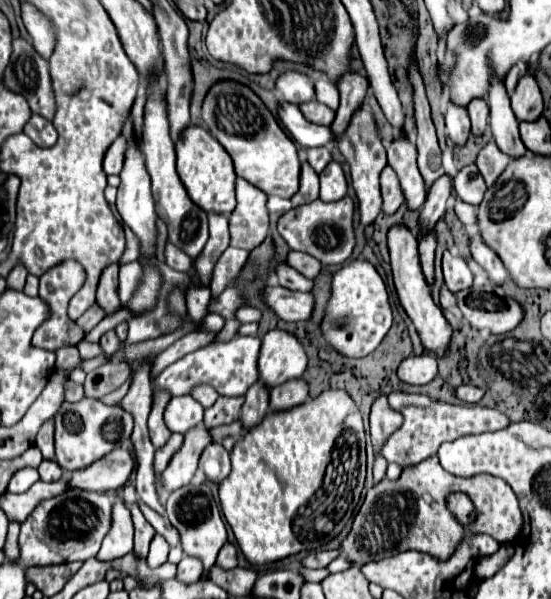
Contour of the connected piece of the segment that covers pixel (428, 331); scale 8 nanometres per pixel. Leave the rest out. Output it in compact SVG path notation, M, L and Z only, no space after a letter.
M397 224L387 232L387 244L389 244L389 252L391 252L391 268L393 268L393 280L395 280L395 288L399 294L399 302L405 308L405 312L409 314L409 318L413 320L425 350L429 350L441 358L449 350L453 328L447 322L447 318L443 316L443 310L433 302L429 284L425 282L425 278L421 274L421 264L419 264L419 254L417 254L417 238L405 224Z

